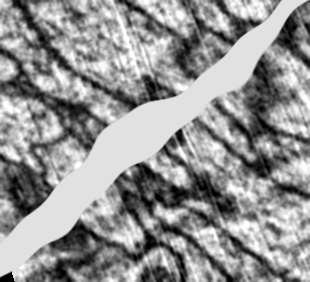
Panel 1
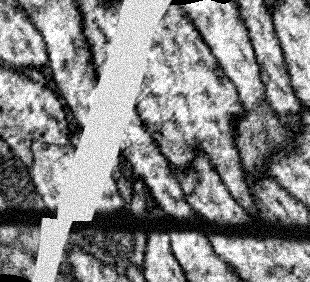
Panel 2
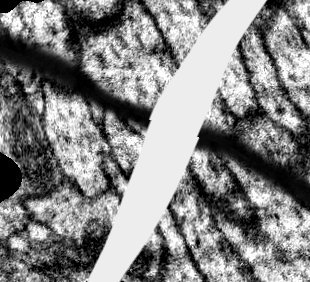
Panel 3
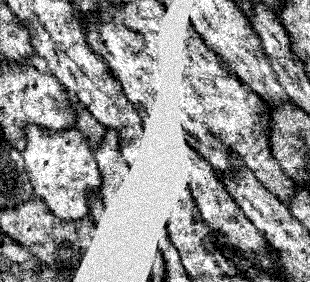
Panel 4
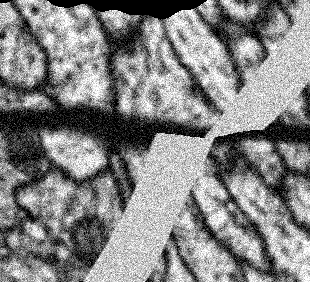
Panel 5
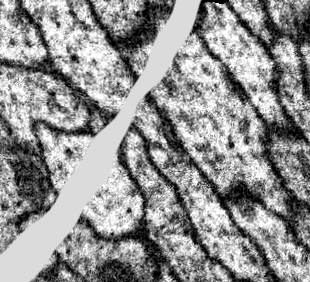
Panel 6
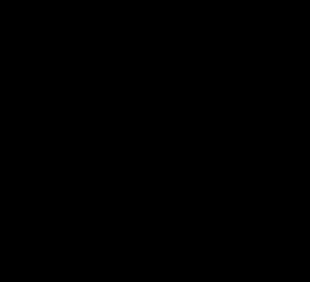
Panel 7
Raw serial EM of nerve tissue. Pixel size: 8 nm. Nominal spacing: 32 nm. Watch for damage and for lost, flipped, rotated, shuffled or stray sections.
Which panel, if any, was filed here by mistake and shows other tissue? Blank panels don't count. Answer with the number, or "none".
none

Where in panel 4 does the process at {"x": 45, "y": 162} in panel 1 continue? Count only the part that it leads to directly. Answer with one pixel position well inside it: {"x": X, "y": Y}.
{"x": 62, "y": 172}

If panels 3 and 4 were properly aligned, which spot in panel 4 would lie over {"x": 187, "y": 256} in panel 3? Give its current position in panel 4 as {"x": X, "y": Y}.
{"x": 180, "y": 266}

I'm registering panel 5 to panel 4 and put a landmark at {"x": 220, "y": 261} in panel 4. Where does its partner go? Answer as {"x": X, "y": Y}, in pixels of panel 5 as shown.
{"x": 214, "y": 248}

